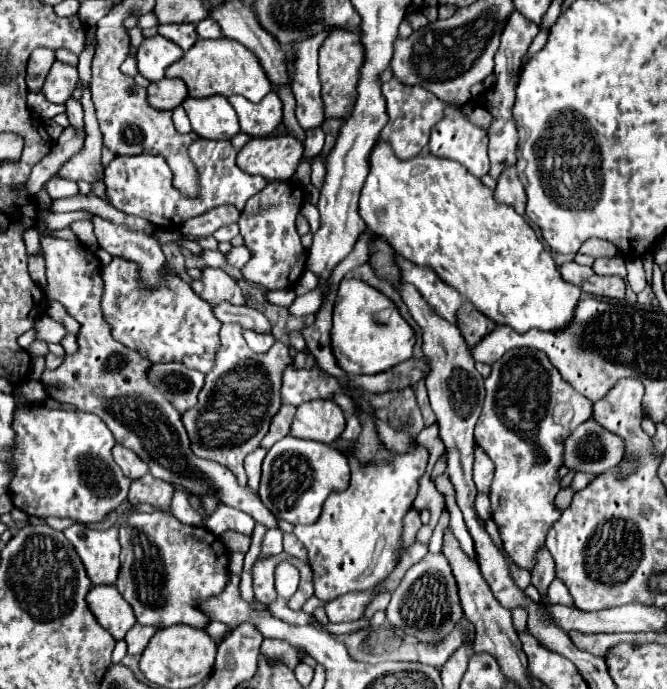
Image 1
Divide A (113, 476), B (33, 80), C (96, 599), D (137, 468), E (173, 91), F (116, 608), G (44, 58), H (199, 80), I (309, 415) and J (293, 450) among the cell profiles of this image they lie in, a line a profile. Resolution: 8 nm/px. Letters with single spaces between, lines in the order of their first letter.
A
B G
C F
D
E
H
I
J

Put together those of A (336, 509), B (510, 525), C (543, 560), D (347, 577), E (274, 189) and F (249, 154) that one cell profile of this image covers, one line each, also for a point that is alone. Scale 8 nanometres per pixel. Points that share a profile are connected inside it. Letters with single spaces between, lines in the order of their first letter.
A D
B
C
E
F

